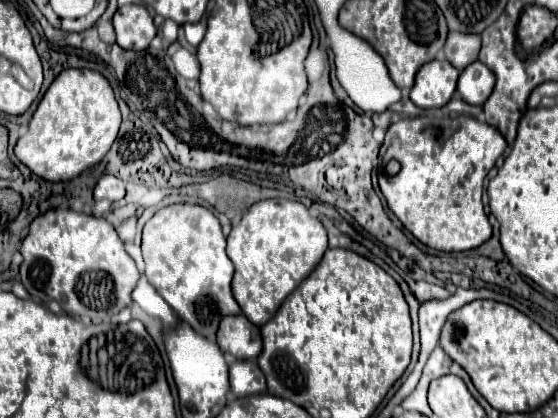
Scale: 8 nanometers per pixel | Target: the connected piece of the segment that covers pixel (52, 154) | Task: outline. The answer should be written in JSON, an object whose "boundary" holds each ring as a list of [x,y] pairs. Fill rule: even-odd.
{"boundary":[[[68,68],[52,82],[38,104],[28,132],[18,138],[16,158],[48,182],[66,182],[96,166],[118,136],[120,110],[108,80],[94,70]]]}

